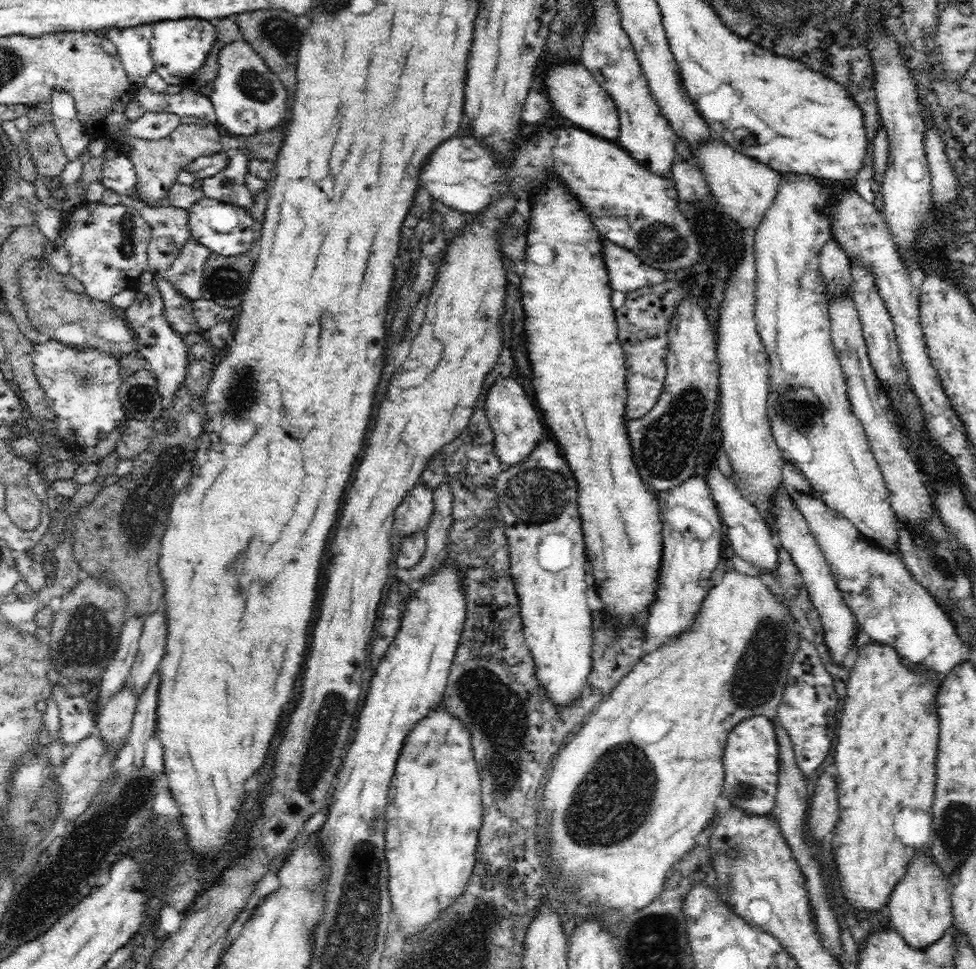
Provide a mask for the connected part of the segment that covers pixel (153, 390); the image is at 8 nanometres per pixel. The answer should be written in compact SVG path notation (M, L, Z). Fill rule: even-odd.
M144 369L128 376L119 386L119 399L126 419L138 419L152 427L164 408L155 374Z

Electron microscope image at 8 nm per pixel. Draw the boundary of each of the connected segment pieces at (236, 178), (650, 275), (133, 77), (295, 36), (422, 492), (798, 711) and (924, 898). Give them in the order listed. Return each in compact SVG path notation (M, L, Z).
M242 144L232 150L222 171L201 179L203 195L250 209L255 201L246 186L245 174L249 171L251 159Z
M604 240L603 253L613 290L630 293L644 286L656 286L666 279L666 272L648 266L636 254Z
M152 24L124 28L112 26L105 30L104 34L117 46L117 55L125 68L128 80L135 87L144 85L148 74L154 71L150 50Z
M254 10L236 17L239 33L244 36L252 49L264 59L269 69L283 82L287 94L287 108L293 107L297 81L297 54L299 53L300 36L304 30L298 28L298 16L286 10Z
M418 481L409 491L408 510L405 513L404 536L410 536L416 531L425 531L432 520L433 490L430 485Z
M800 638L798 648L790 666L777 718L794 744L798 767L803 774L810 776L824 762L824 758L830 752L833 739L837 737L839 720L836 719L836 706L838 706L839 696L834 689L830 673L826 671L818 657L818 650L814 647L814 643Z
M916 853L908 863L903 879L890 893L890 926L894 928L908 945L923 949L933 945L953 926L953 906L951 903L951 881L932 860L932 853Z

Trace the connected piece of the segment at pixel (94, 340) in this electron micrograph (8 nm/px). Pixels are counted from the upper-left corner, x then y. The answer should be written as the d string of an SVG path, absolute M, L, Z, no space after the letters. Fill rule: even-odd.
M44 258L26 260L18 270L20 280L19 292L28 312L28 319L33 327L38 329L42 341L58 340L66 344L66 323L80 324L84 330L86 341L83 347L97 348L110 356L120 358L135 352L134 340L136 337L130 331L126 318L112 318L112 306L108 301L98 301L86 293L76 294L63 284L63 276L54 271Z

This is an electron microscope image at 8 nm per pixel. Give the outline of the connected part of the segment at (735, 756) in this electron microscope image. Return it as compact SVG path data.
M771 717L746 718L730 731L724 752L725 782L722 795L732 805L755 815L770 814L779 782L779 743Z

